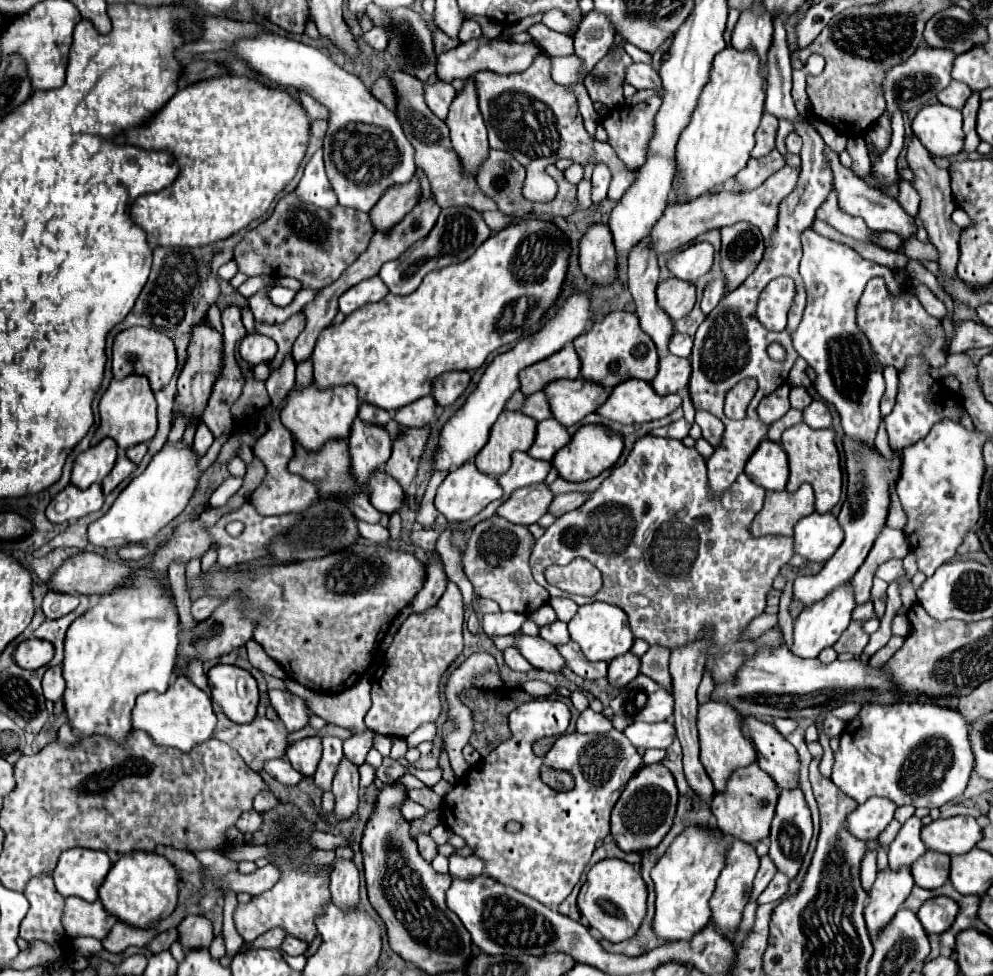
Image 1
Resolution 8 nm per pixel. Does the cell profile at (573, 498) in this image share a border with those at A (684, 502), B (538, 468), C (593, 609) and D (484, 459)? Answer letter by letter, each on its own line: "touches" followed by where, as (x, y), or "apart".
A: touches (575, 508)
B: apart
C: apart
D: apart

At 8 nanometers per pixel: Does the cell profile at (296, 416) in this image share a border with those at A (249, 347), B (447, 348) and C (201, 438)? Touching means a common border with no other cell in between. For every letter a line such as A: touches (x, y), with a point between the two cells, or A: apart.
A: apart
B: touches (340, 385)
C: apart

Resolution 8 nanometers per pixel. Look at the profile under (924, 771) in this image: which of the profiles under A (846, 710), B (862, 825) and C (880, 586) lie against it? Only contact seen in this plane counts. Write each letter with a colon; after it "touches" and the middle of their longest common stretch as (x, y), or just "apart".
A: touches (854, 714)
B: touches (883, 797)
C: apart

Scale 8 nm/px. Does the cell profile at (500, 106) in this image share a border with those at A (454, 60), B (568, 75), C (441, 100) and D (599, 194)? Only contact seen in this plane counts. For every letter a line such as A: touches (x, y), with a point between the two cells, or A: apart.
A: touches (507, 73)
B: touches (552, 77)
C: apart
D: touches (610, 172)

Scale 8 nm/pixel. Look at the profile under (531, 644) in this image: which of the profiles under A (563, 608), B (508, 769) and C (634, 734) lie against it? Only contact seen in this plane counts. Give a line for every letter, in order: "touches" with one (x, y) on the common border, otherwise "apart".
A: apart
B: apart
C: apart

